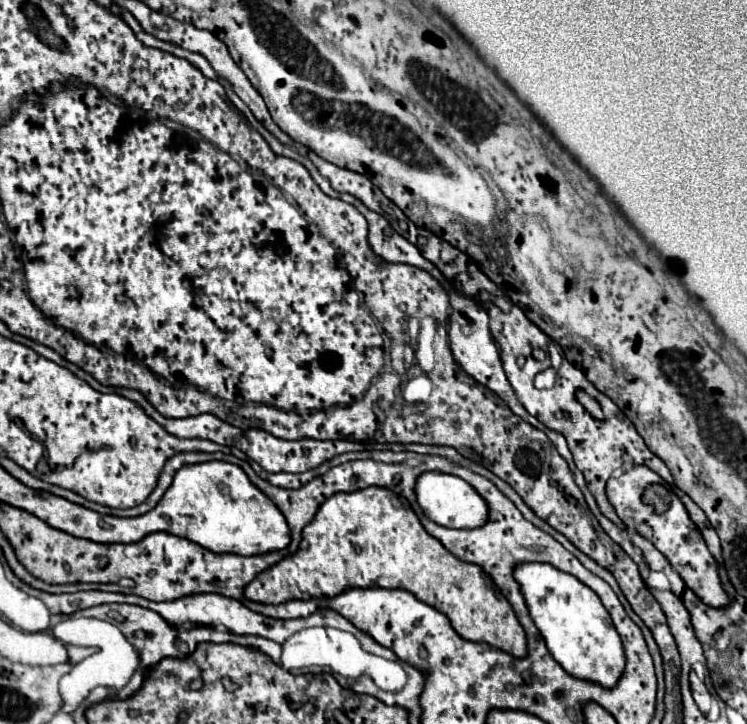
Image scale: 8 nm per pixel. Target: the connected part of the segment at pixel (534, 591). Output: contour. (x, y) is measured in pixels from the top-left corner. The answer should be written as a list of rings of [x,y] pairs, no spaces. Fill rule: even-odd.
[[[547,562],[517,564],[513,568],[513,576],[551,656],[575,678],[591,680],[605,688],[615,686],[625,670],[625,652],[599,596],[573,574],[567,574]]]

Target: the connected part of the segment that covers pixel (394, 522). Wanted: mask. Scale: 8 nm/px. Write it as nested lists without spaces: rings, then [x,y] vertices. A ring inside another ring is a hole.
[[[365,488],[357,492],[337,492],[331,498],[327,498],[315,518],[303,528],[301,544],[293,556],[285,556],[275,566],[259,572],[245,588],[243,594],[247,600],[261,602],[261,604],[283,604],[287,600],[307,600],[317,596],[337,596],[349,588],[403,588],[417,596],[421,602],[433,606],[435,610],[443,612],[449,620],[455,632],[471,642],[487,642],[489,646],[495,646],[511,656],[527,656],[527,638],[525,632],[509,606],[507,598],[501,594],[501,590],[495,586],[489,574],[483,572],[481,566],[463,562],[455,558],[451,552],[445,550],[445,546],[427,534],[427,530],[421,526],[419,518],[411,510],[405,500],[401,500],[397,494],[391,494],[387,488]]]

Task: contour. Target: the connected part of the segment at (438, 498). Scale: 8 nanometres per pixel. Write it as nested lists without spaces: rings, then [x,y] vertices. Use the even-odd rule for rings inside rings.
[[[423,472],[415,482],[415,496],[423,514],[447,528],[479,528],[487,522],[487,502],[461,478],[445,472]]]

